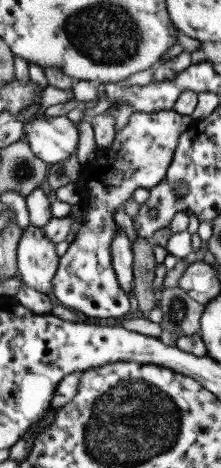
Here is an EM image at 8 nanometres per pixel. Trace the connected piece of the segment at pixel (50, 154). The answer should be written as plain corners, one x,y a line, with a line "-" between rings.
40,111
36,118
24,122
24,131
32,152
49,164
62,162
77,151
77,123
66,115
49,117

